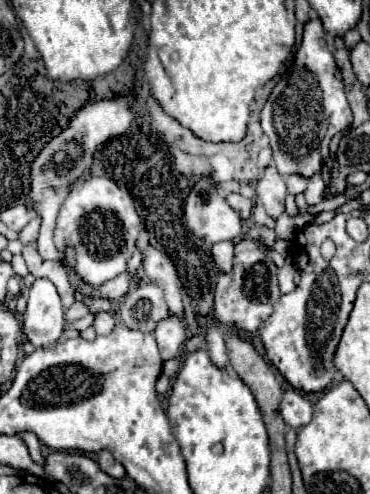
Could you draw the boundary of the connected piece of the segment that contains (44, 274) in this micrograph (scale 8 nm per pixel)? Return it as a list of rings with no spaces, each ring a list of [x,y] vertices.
[[[33,244],[23,246],[23,258],[25,258],[27,266],[29,266],[29,272],[35,278],[49,278],[57,286],[59,296],[63,300],[63,306],[69,308],[73,304],[73,300],[75,300],[75,288],[69,284],[67,270],[65,270],[63,262],[59,262],[59,260],[43,260]]]

